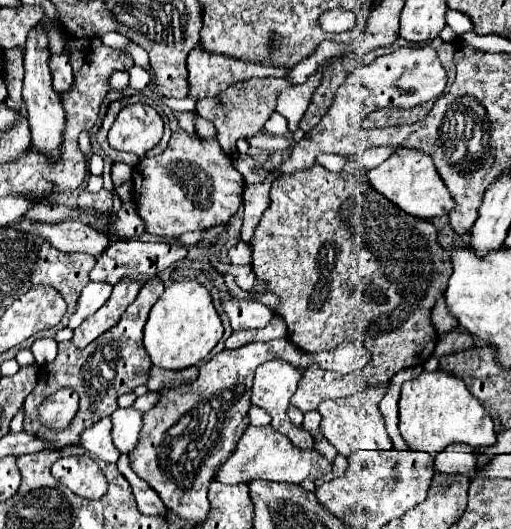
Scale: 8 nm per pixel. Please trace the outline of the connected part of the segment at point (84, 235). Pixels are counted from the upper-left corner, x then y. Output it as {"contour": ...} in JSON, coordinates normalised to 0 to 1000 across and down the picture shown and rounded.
{"contour":[[[45,410],[33,425],[33,437],[76,444],[123,478],[162,474],[162,478],[190,486],[190,478],[198,478],[198,471],[205,471],[213,463],[209,444],[202,444],[198,437],[190,437],[159,418],[143,418],[143,414],[119,418],[119,422],[80,422],[80,418],[68,422],[68,418],[57,418],[53,410]]]}

